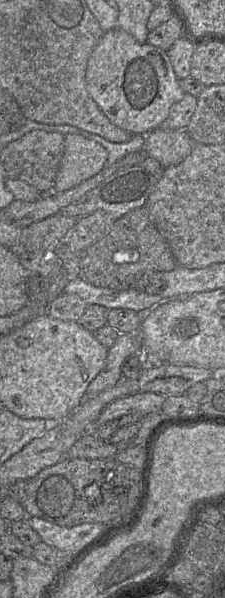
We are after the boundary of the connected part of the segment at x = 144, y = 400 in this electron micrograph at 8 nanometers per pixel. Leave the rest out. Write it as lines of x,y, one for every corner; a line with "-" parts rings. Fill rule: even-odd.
138,392
118,398
108,404
96,419
96,424
103,424
126,414
138,414
142,417
160,412
165,396
154,392

